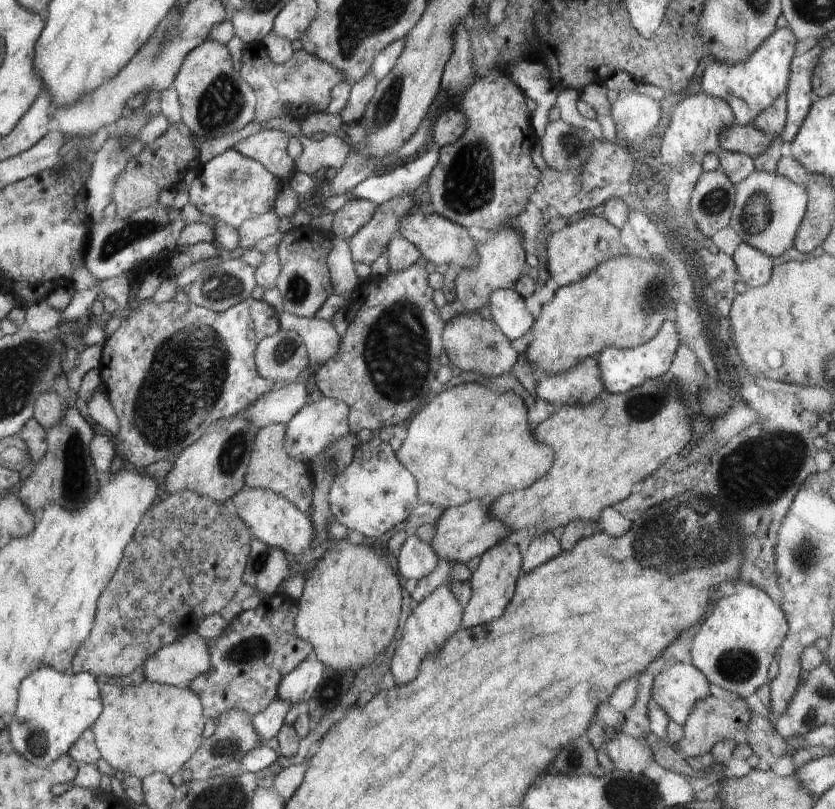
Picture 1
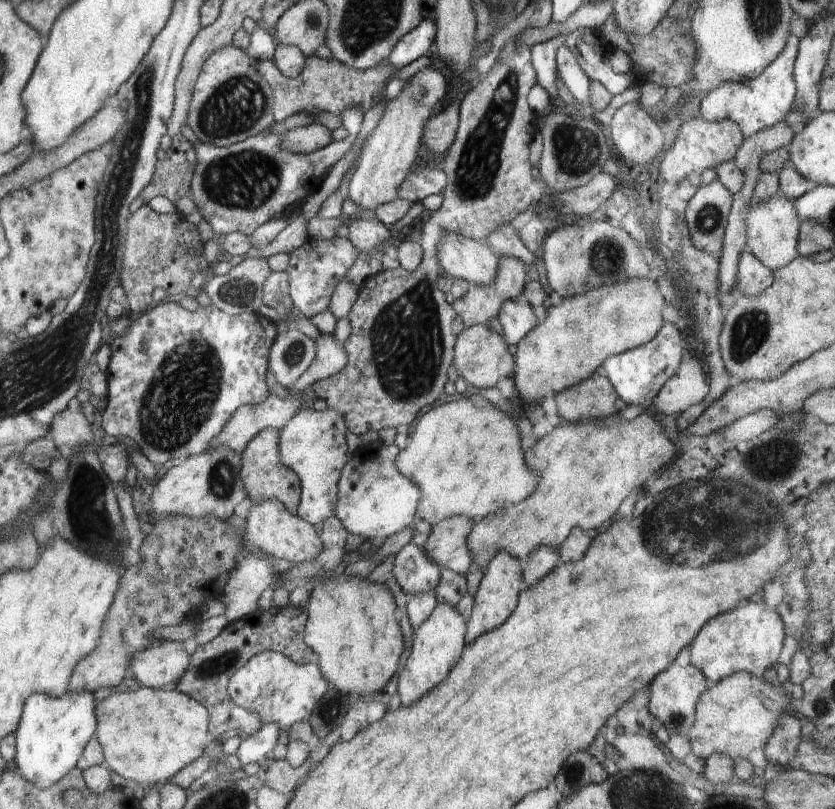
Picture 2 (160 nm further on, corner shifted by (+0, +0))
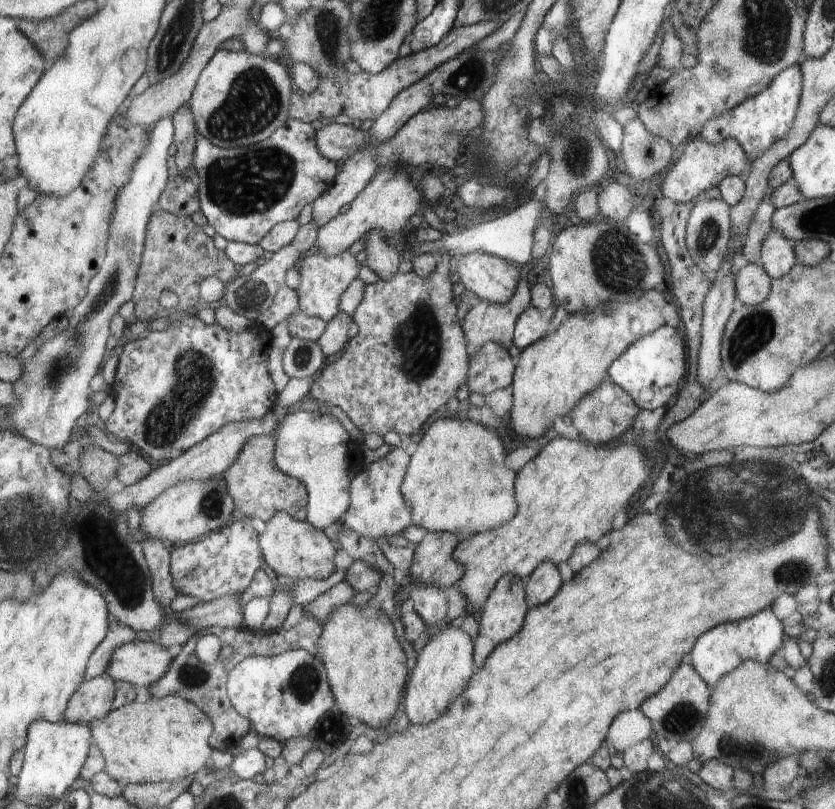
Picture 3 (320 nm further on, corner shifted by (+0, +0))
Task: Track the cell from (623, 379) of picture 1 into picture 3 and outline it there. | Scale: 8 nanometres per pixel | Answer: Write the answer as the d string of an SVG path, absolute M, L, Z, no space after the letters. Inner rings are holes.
M670 326L660 327L649 335L642 336L609 367L610 379L633 398L643 410L662 408L670 404L670 398L678 394L680 382L686 374L686 348L678 330Z

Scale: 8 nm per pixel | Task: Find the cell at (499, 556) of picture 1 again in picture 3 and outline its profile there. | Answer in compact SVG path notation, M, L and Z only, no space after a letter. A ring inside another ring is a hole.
M508 572L502 576L501 580L498 580L493 592L490 592L490 596L488 596L484 608L482 608L482 618L478 623L478 636L474 638L474 662L477 670L486 664L490 652L493 652L498 644L514 638L520 632L524 618L526 618L526 612L528 612L527 599L524 596L524 584L514 572Z

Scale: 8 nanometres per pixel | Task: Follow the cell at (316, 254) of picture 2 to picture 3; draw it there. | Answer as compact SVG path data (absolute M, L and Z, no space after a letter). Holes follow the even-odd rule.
M313 249L302 254L302 258L296 262L295 266L300 265L300 286L296 288L298 296L298 311L306 316L316 316L320 320L328 323L340 311L340 301L344 290L350 286L350 282L359 276L358 262L350 250L326 258L320 250Z

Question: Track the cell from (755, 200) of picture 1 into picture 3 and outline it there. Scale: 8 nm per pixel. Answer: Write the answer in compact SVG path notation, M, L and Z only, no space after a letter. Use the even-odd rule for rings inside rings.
M770 228L770 234L762 242L760 262L769 276L782 278L797 265L796 249L786 236Z

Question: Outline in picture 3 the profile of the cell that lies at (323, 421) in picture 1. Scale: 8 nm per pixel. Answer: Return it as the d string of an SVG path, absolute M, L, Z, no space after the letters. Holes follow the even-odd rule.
M329 412L284 413L281 416L276 434L276 452L274 461L277 468L287 476L300 480L308 493L306 521L314 528L327 530L348 509L348 490L354 479L353 451L356 442L348 438L342 424Z

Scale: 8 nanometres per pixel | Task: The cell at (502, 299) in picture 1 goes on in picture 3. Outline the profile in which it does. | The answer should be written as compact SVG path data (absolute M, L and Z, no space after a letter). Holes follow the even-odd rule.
M530 306L518 316L517 324L514 326L513 342L518 350L522 351L534 342L538 342L540 338L544 338L546 332L548 332L548 322L534 306Z

